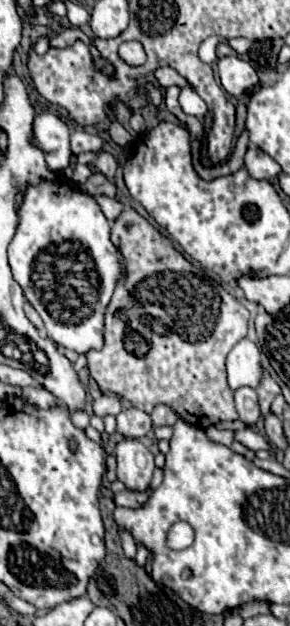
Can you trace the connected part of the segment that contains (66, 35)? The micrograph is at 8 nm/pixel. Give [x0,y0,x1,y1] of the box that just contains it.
[51,28,91,48]

